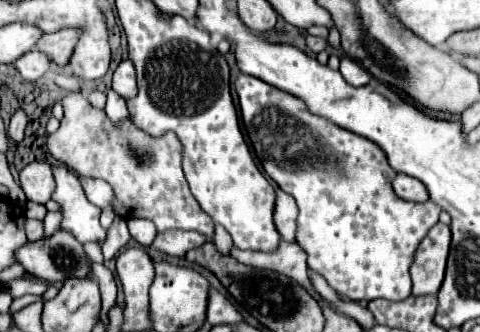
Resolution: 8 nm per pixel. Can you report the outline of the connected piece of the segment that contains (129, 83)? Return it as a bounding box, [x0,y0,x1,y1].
[113,60,137,98]

